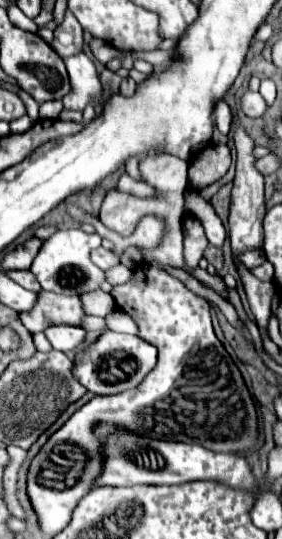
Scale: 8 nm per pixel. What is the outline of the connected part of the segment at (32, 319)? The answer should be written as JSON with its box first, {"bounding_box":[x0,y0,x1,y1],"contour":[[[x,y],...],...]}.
{"bounding_box":[19,291,83,333],"contour":[[[51,291],[37,293],[35,305],[19,313],[21,323],[27,327],[29,333],[39,333],[51,325],[81,325],[83,309],[79,297],[57,295]]]}

